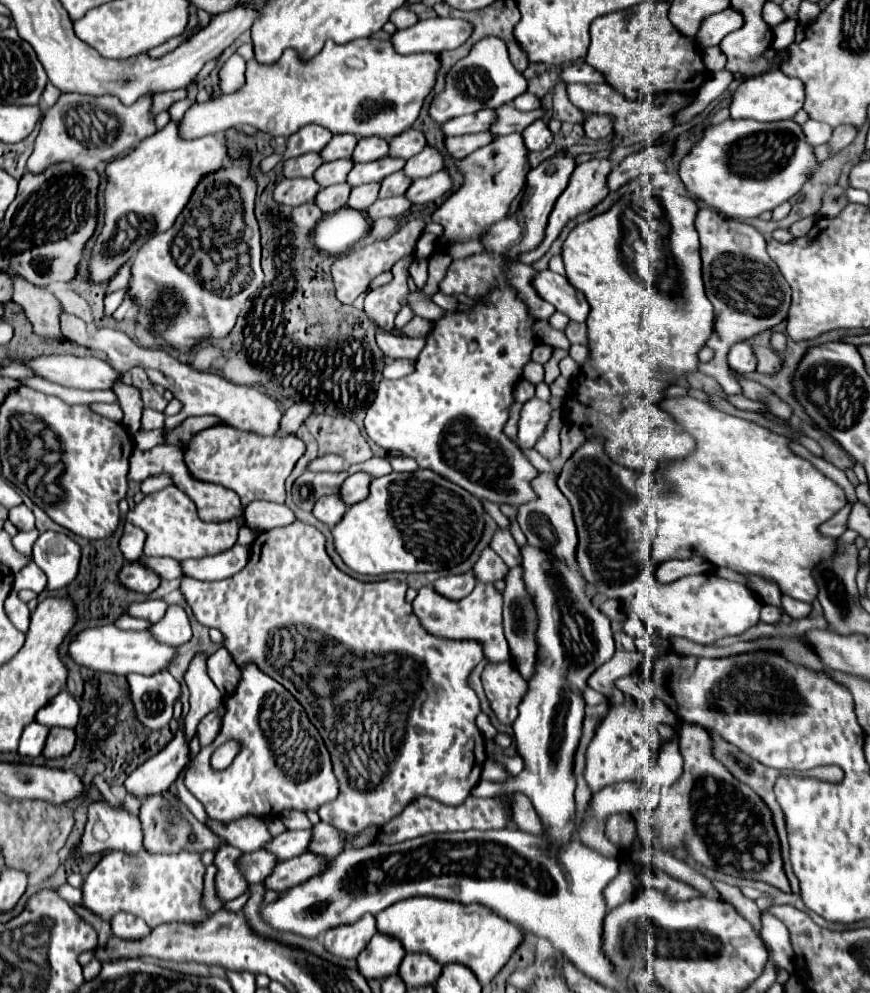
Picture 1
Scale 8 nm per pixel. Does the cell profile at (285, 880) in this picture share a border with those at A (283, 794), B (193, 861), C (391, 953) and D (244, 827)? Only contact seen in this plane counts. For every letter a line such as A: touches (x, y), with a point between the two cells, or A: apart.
A: apart
B: apart
C: apart
D: apart

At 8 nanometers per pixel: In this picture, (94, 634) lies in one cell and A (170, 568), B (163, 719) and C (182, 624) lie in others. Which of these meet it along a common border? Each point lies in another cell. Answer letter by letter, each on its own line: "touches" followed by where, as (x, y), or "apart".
A: apart
B: touches (145, 674)
C: touches (159, 640)

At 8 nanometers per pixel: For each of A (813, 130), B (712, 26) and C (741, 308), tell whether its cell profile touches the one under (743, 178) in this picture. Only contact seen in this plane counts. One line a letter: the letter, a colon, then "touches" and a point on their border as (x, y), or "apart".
A: touches (806, 138)
B: apart
C: touches (727, 215)

